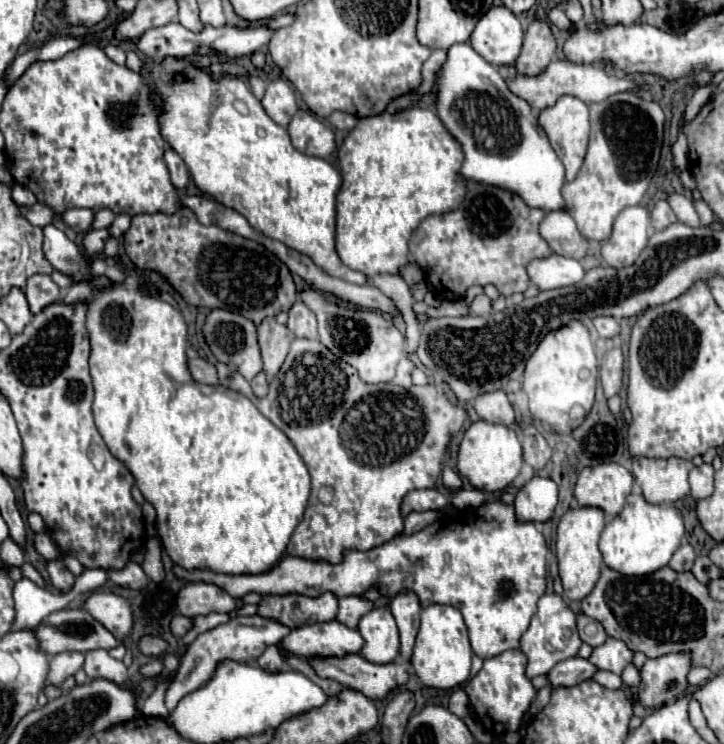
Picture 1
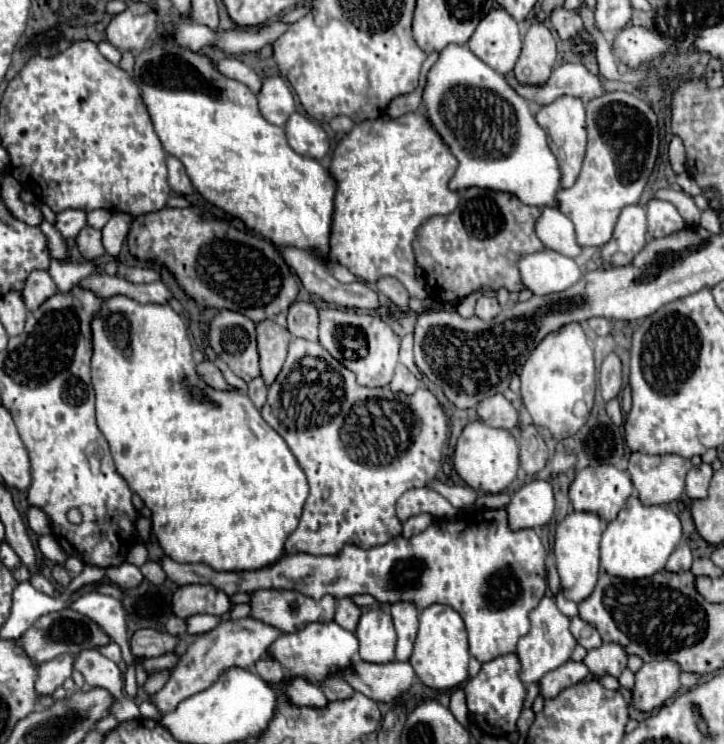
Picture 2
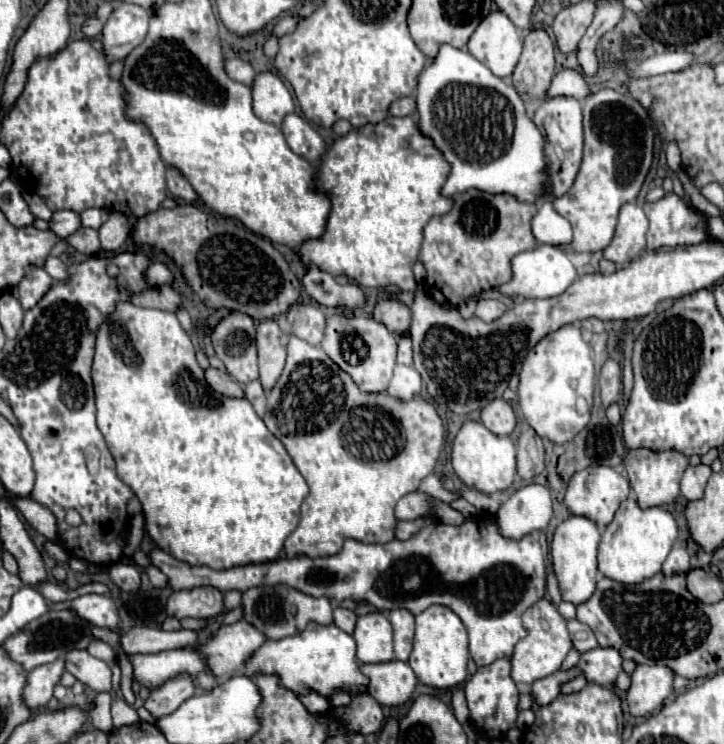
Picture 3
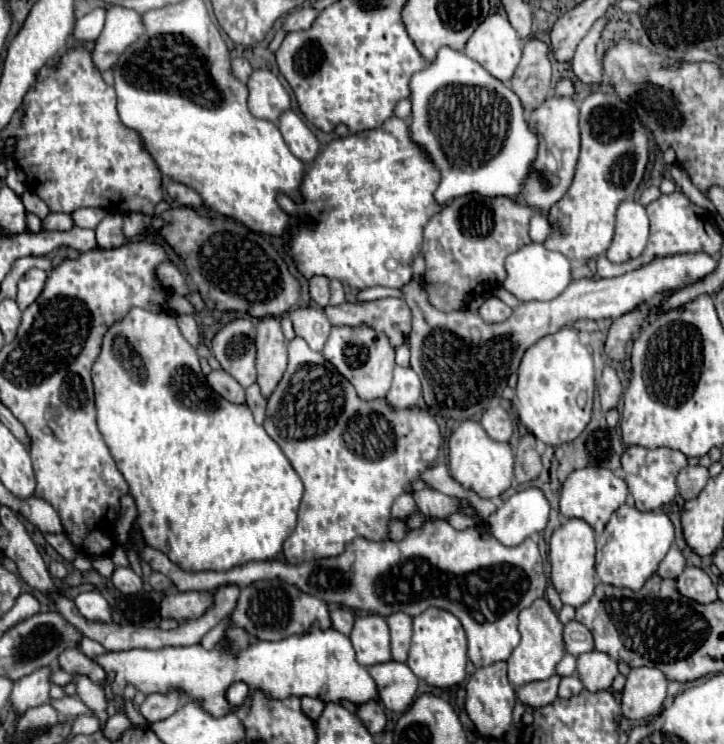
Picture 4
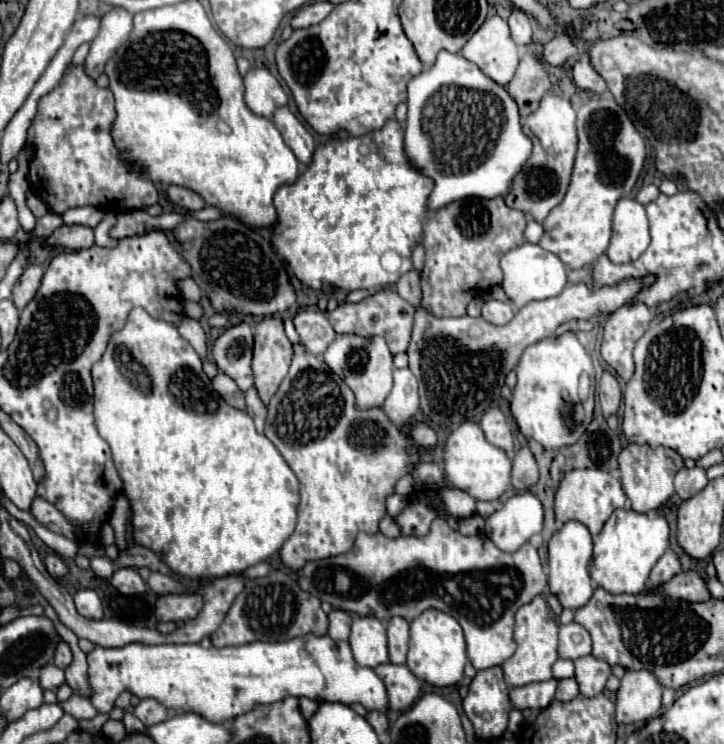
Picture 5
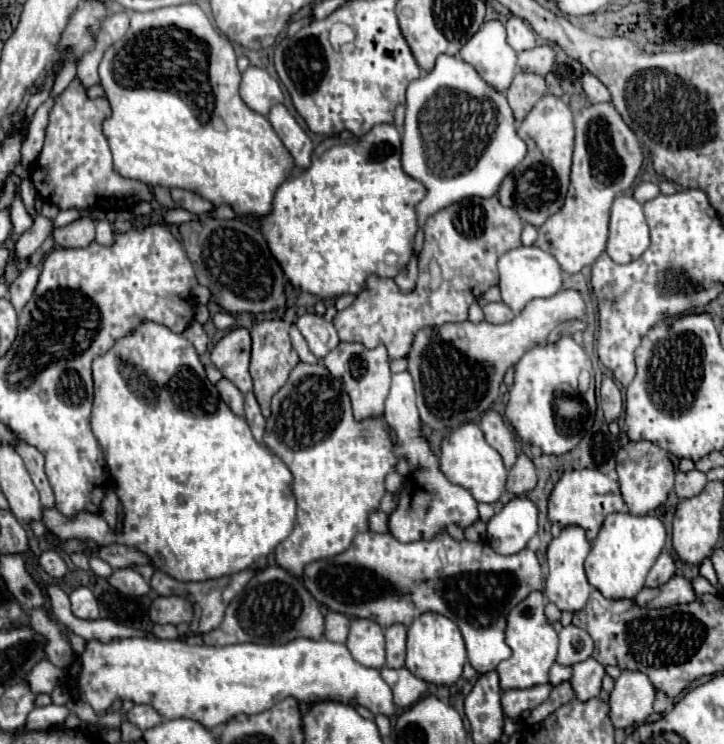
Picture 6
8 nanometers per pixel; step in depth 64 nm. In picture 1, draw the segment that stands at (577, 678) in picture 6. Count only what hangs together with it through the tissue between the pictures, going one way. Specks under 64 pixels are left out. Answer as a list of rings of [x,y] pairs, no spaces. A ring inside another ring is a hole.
[[[608,638],[602,646],[594,648],[588,658],[598,670],[610,670],[614,674],[622,674],[622,670],[632,662],[632,652],[622,640]]]

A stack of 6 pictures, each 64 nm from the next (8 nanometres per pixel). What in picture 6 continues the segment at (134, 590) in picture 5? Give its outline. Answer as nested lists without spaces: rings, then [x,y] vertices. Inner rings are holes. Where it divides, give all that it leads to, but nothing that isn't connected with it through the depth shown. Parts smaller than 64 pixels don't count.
[[[132,568],[114,570],[108,582],[126,596],[146,596],[150,592],[150,584]]]

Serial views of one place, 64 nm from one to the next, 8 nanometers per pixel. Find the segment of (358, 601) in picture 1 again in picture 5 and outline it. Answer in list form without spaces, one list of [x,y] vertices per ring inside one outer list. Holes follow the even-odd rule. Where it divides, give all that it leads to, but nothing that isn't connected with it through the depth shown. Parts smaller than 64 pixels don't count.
[[[332,610],[328,614],[328,620],[330,620],[330,626],[328,626],[328,636],[332,640],[348,640],[350,636],[350,616],[346,612],[340,612],[340,610]]]

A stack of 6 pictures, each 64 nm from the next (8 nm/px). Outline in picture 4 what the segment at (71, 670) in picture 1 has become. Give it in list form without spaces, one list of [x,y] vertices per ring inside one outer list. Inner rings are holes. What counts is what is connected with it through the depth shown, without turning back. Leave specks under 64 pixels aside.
[[[40,668],[30,676],[20,678],[14,684],[10,694],[10,704],[16,714],[24,714],[28,708],[42,706],[48,702],[48,690],[50,690],[48,672],[50,668]]]

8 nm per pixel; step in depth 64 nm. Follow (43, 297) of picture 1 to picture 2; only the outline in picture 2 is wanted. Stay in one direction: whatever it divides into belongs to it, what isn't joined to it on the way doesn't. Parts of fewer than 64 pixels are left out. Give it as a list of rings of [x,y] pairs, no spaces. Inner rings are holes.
[[[46,270],[30,272],[30,276],[26,278],[26,284],[22,288],[22,298],[24,298],[26,308],[36,310],[48,296],[56,294],[56,290],[58,288]]]

